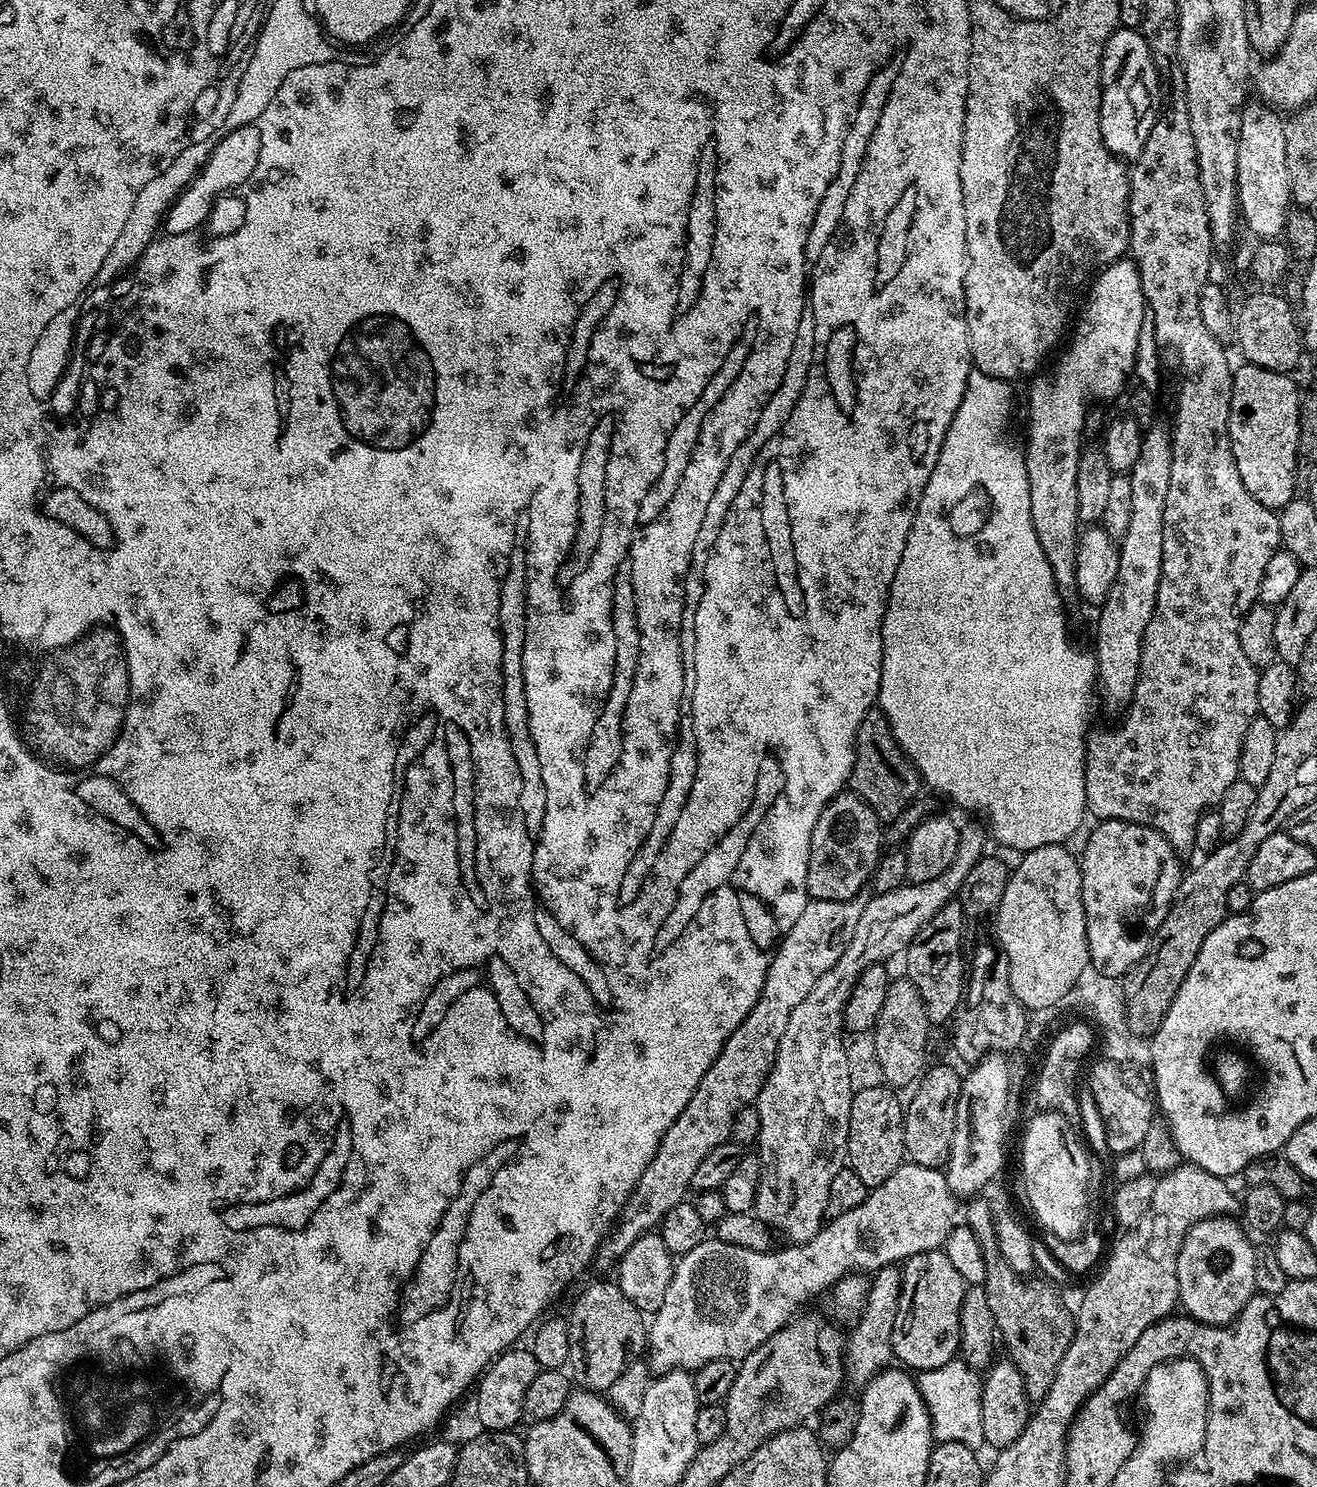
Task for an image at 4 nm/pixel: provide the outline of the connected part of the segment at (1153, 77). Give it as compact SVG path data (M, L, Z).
M1117 28L1104 43L1100 63L1100 125L1109 150L1125 162L1135 162L1146 146L1161 104L1162 79L1146 38L1135 28Z

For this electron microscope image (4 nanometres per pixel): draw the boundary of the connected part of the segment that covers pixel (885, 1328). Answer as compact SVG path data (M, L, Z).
M888 1264L885 1268L871 1273L866 1302L862 1306L860 1315L855 1317L851 1325L852 1333L847 1333L846 1343L843 1345L844 1374L848 1384L857 1384L857 1386L869 1384L879 1372L883 1372L893 1363L894 1318L898 1314L898 1298L903 1281L903 1271L895 1264Z

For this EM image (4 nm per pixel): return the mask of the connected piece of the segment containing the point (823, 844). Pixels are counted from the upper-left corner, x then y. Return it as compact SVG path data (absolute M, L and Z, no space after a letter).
M844 790L836 795L824 807L818 822L814 822L806 874L809 897L814 900L849 900L861 895L882 855L880 828L882 821L855 792Z

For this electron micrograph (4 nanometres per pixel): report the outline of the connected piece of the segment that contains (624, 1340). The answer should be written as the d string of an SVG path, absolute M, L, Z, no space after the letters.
M608 1280L586 1285L577 1294L572 1313L566 1316L570 1330L568 1364L571 1375L581 1389L601 1394L607 1393L631 1363L645 1355L648 1343L645 1313L638 1311L634 1302L622 1294L619 1284Z

